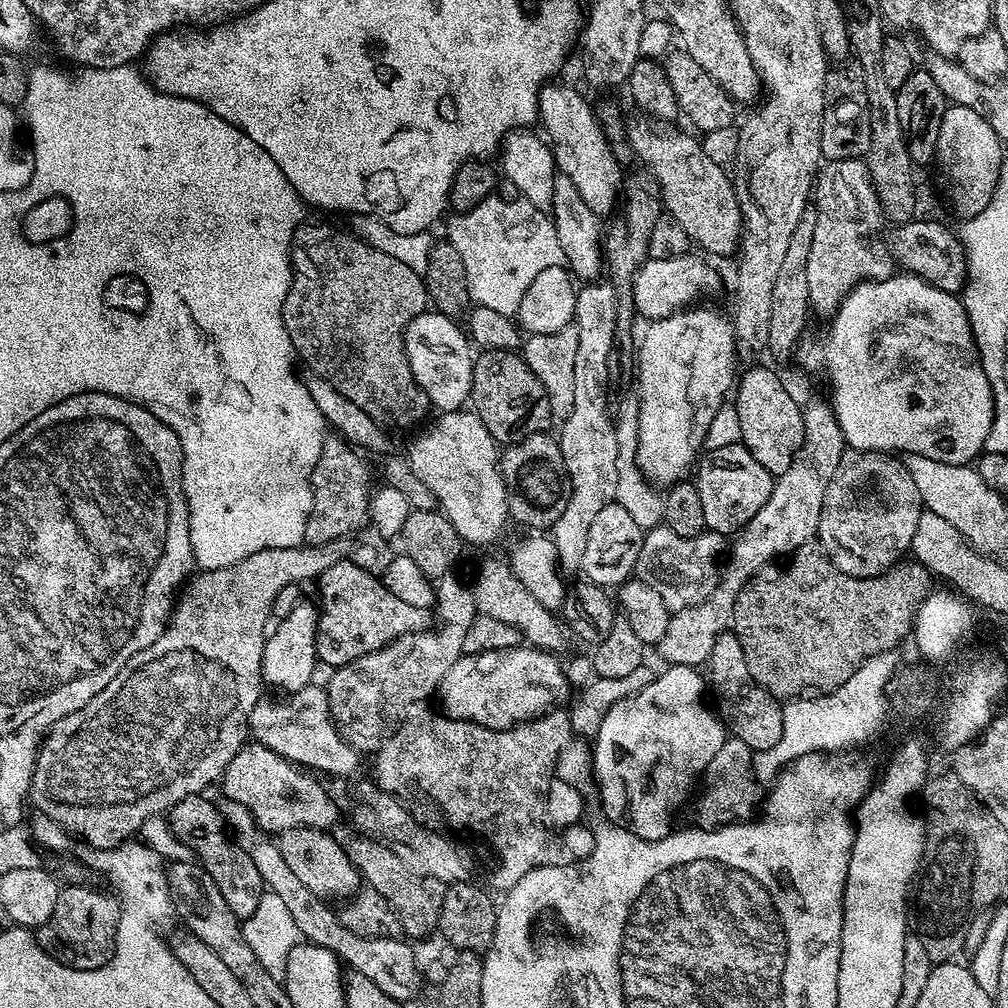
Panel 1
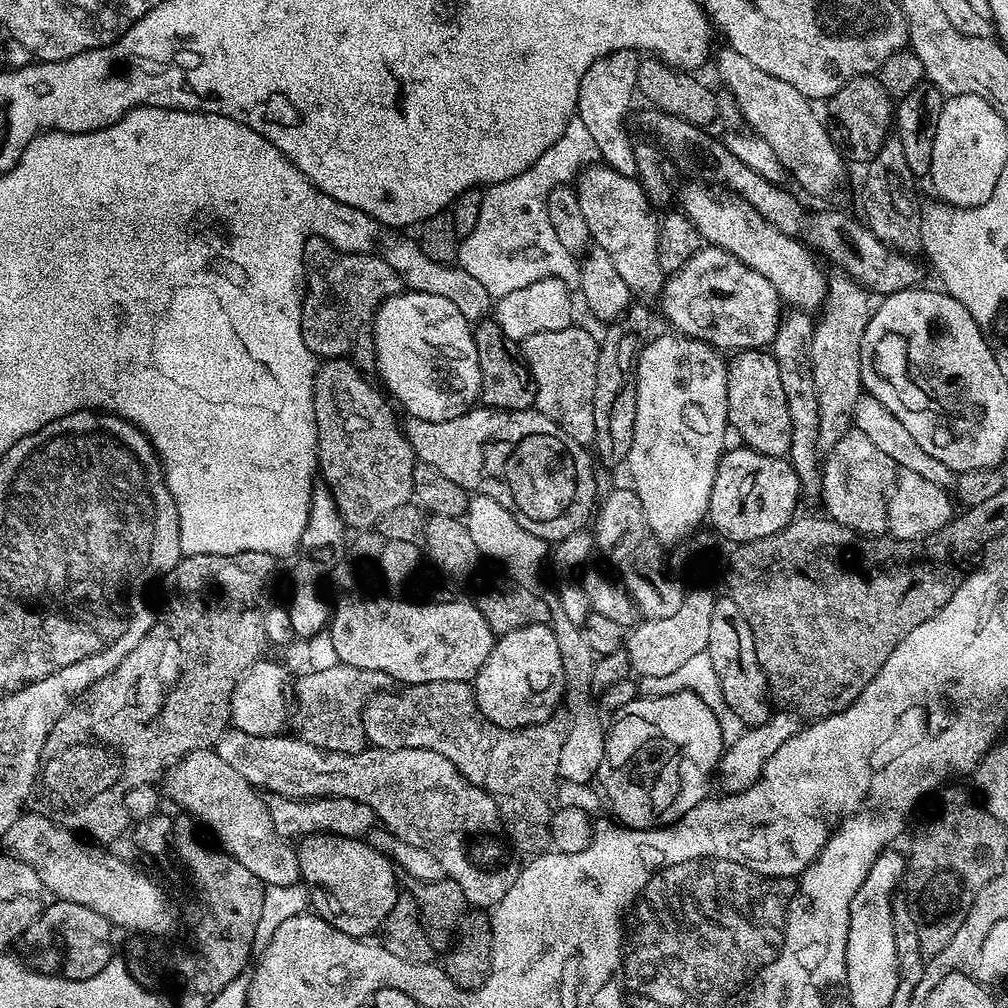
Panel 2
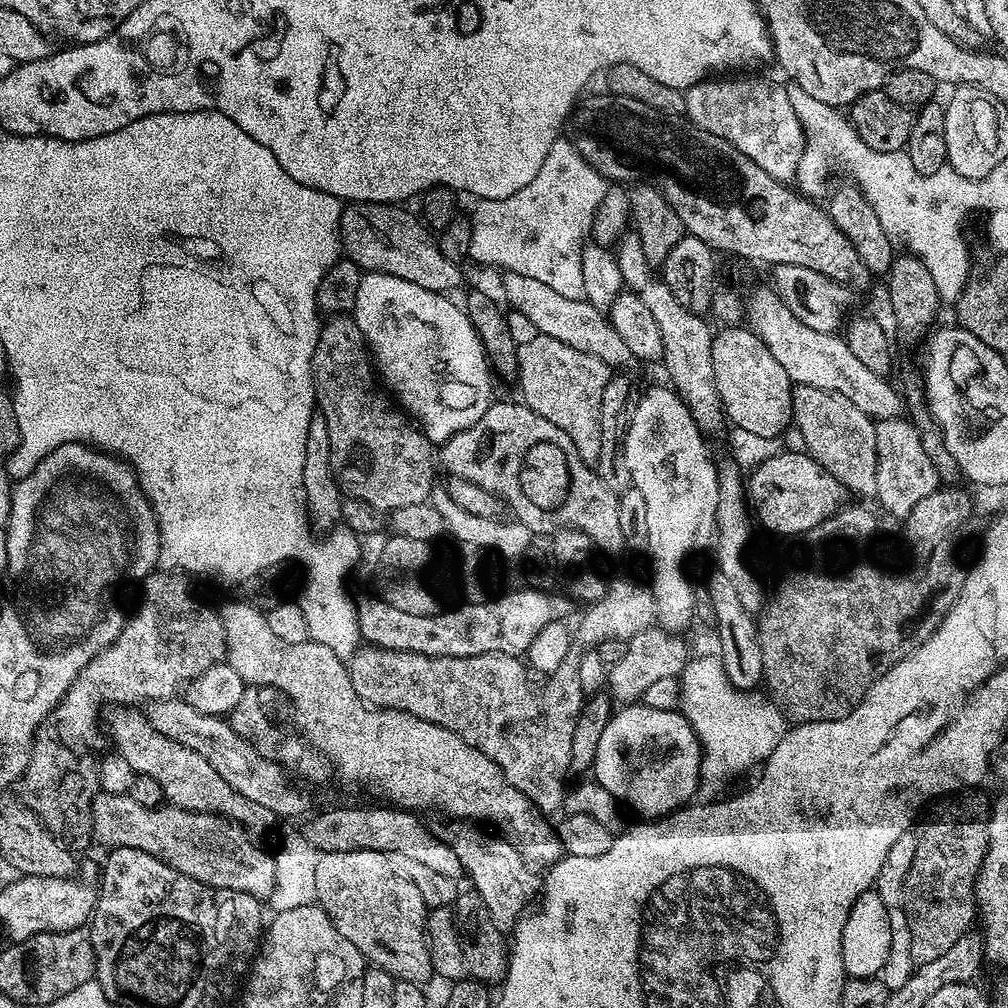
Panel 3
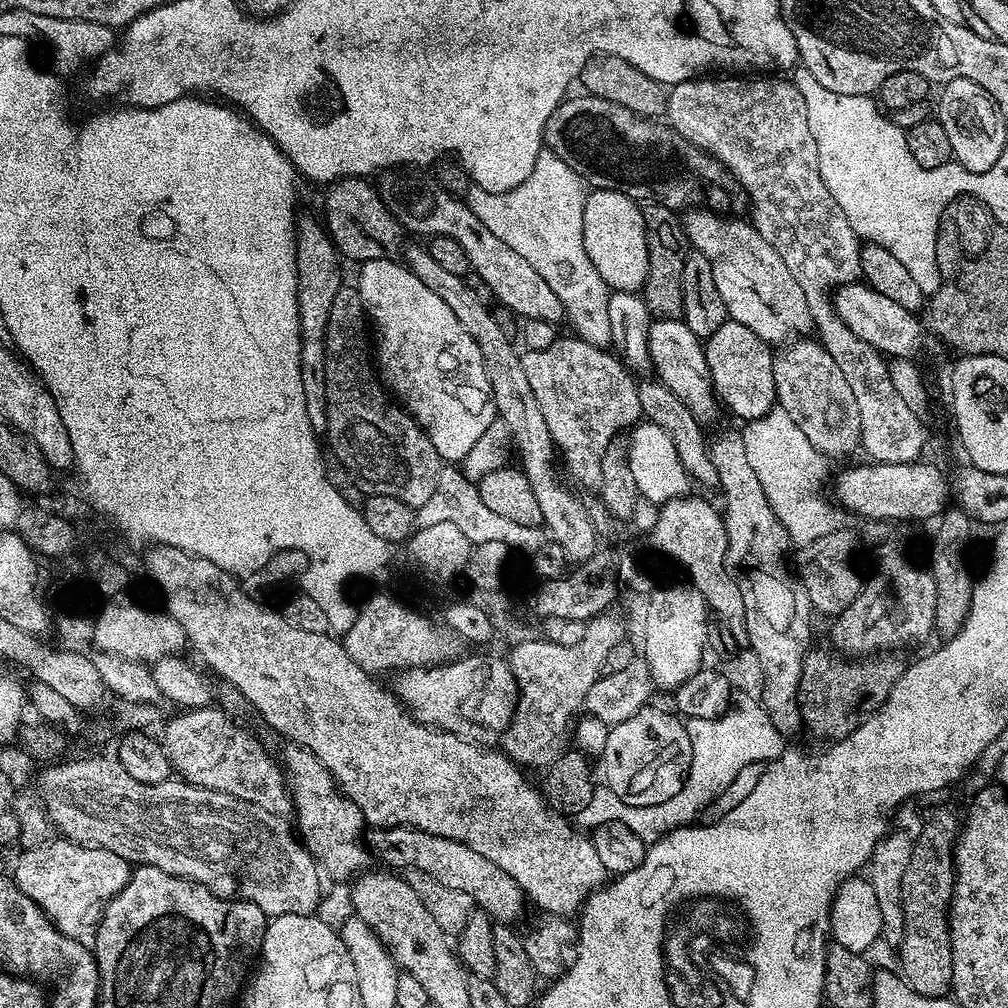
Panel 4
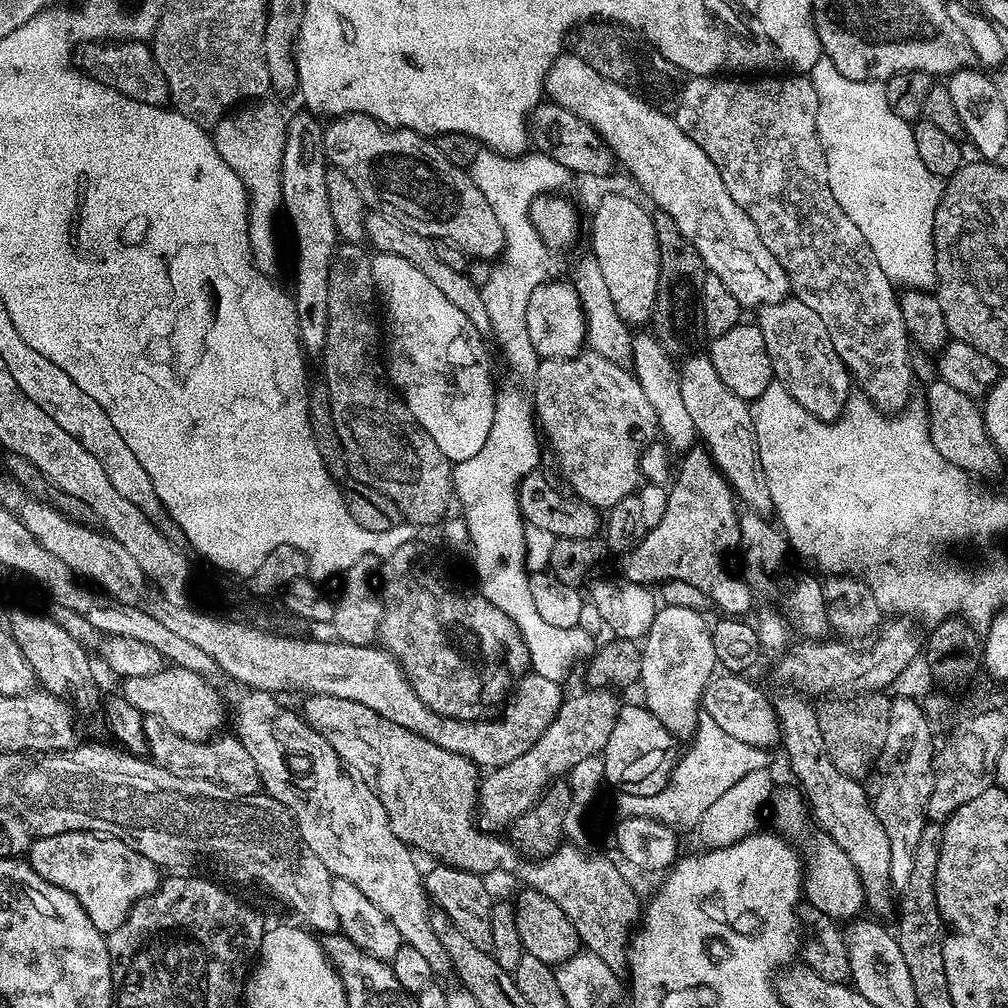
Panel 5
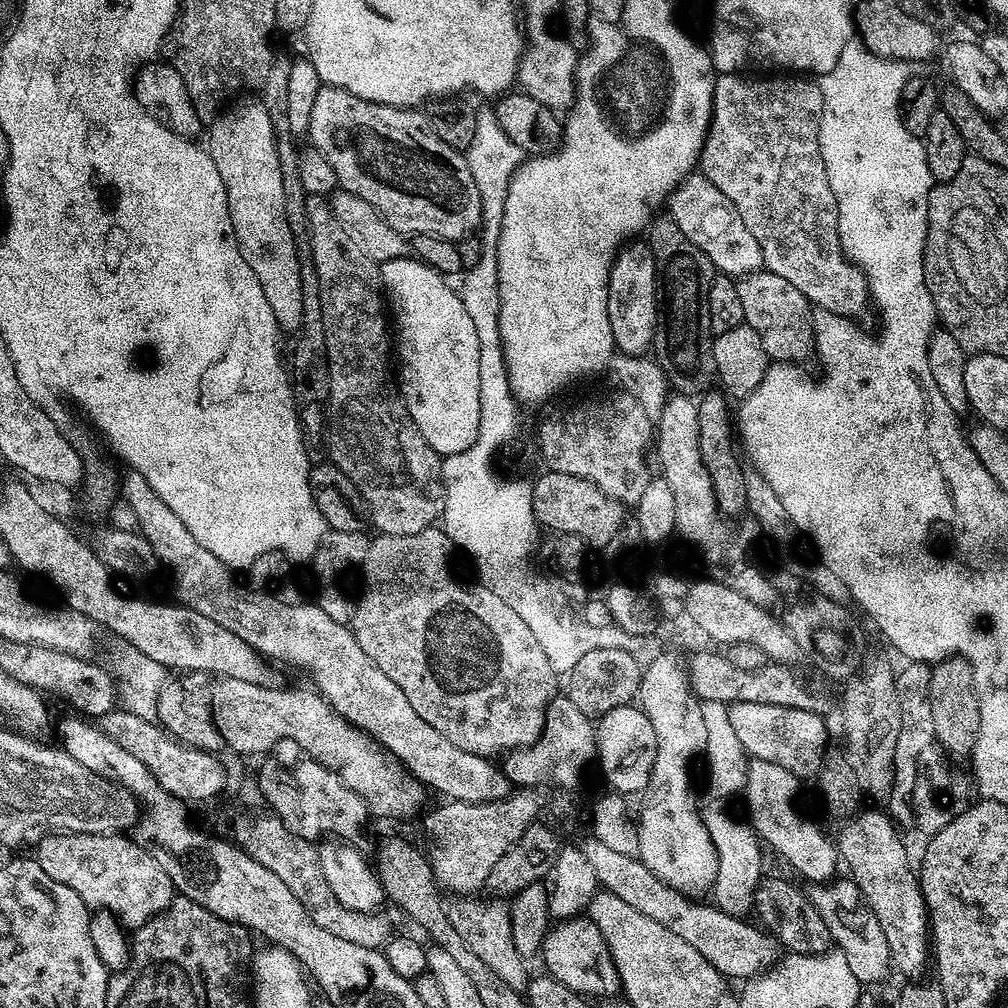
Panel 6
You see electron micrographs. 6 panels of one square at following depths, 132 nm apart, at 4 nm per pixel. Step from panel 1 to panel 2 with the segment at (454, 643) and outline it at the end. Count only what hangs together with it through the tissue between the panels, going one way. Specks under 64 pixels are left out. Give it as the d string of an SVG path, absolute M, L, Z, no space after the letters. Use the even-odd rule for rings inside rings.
M338 663L328 670L305 671L300 681L295 681L294 722L295 735L315 748L324 748L328 752L358 754L366 746L362 714L371 696L383 692L390 681L386 674L378 670L358 670L358 666L346 666Z

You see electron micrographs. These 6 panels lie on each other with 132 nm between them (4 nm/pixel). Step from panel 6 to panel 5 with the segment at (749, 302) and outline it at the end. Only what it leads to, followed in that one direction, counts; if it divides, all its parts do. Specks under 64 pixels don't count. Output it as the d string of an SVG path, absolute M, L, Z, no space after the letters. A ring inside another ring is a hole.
M795 298L765 304L758 315L762 338L766 338L766 354L770 354L773 377L783 384L794 402L798 402L798 406L814 418L829 422L838 419L848 403L854 381L842 358L838 358L838 350L834 350L834 342L830 342L830 334L826 326L822 326L822 318L818 318L806 302Z

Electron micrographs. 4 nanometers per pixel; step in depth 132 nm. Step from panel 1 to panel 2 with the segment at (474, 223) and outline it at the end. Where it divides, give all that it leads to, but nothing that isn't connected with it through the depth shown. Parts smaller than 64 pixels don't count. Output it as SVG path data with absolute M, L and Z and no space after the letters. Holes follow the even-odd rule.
M573 118L566 130L562 130L558 142L554 142L554 146L550 146L550 150L546 150L546 154L542 154L542 158L538 158L534 166L524 171L530 182L536 182L536 186L530 186L530 216L524 220L506 220L504 226L500 226L500 222L492 218L502 218L500 210L506 212L504 208L481 208L474 230L467 239L459 241L458 266L466 270L466 274L474 274L475 280L482 282L493 298L510 294L510 290L522 290L522 286L530 286L534 282L549 278L569 286L579 285L580 266L577 257L558 242L550 224L545 200L552 188L575 181L582 169L600 159L598 146L586 130L585 123Z

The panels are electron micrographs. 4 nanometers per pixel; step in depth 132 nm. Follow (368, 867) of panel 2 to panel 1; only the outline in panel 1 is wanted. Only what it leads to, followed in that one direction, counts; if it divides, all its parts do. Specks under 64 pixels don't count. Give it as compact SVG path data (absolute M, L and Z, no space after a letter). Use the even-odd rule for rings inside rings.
M322 828L286 830L279 833L278 843L286 866L290 866L290 871L300 879L302 886L306 886L306 890L314 890L318 898L326 902L344 902L355 896L361 887L360 872L350 862L342 846L338 846L331 831Z

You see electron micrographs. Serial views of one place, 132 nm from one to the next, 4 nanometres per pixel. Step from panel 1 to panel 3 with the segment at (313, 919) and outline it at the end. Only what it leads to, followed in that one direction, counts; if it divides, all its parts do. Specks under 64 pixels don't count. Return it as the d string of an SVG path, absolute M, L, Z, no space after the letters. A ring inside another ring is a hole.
M116 706L109 712L112 713L106 716L106 732L116 743L115 751L129 762L136 774L154 778L154 782L162 786L169 805L191 812L213 812L253 833L264 832L274 823L271 812L258 806L258 802L250 802L250 798L242 798L242 794L238 794L206 758L202 758L202 754L194 754L194 750L166 738L166 734L158 734L143 711L134 706Z

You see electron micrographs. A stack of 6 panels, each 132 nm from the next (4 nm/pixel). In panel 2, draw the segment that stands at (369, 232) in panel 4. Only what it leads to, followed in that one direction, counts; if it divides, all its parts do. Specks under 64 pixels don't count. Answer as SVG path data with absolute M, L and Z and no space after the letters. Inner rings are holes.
M415 239L396 240L388 249L383 249L382 255L387 264L394 266L394 274L398 274L405 289L422 294L438 294L442 298L447 298L449 302L454 302L454 306L458 306L462 318L470 322L479 322L493 311L494 298L482 282L475 280L474 274L466 274L466 270L459 266L442 264L434 262L434 258L426 258Z

